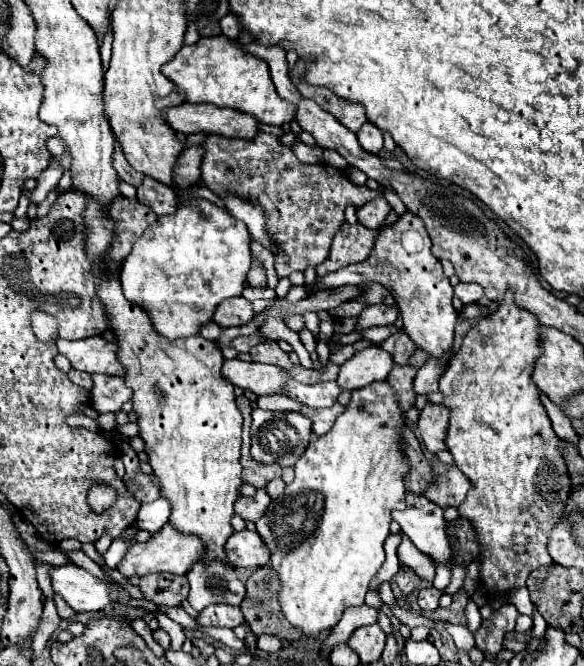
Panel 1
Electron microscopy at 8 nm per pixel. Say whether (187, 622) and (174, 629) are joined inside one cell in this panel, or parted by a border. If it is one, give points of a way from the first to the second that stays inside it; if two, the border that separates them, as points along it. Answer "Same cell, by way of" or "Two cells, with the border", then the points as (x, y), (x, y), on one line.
Two cells, with the border (156, 609), (165, 613), (175, 623), (179, 623), (185, 630)

